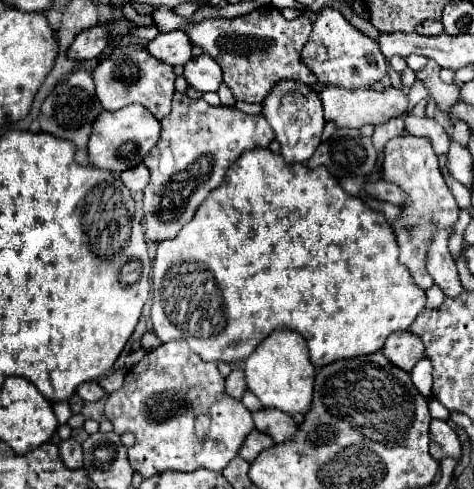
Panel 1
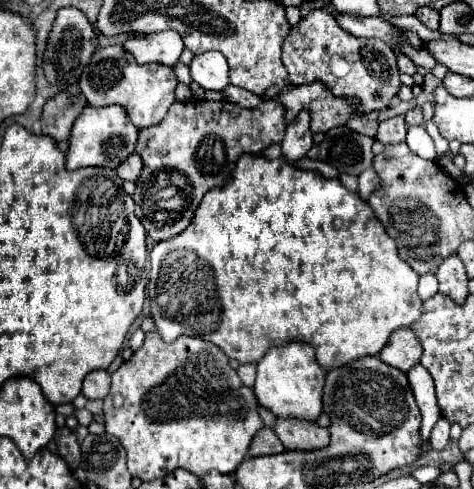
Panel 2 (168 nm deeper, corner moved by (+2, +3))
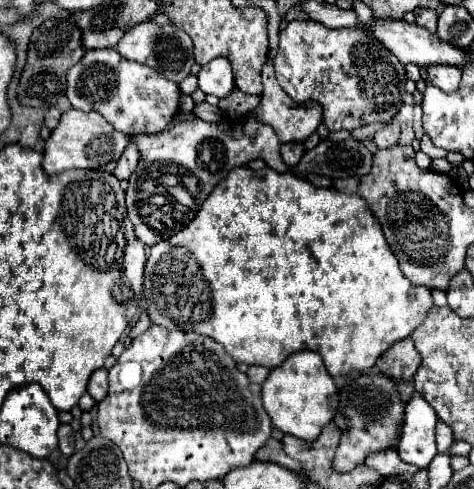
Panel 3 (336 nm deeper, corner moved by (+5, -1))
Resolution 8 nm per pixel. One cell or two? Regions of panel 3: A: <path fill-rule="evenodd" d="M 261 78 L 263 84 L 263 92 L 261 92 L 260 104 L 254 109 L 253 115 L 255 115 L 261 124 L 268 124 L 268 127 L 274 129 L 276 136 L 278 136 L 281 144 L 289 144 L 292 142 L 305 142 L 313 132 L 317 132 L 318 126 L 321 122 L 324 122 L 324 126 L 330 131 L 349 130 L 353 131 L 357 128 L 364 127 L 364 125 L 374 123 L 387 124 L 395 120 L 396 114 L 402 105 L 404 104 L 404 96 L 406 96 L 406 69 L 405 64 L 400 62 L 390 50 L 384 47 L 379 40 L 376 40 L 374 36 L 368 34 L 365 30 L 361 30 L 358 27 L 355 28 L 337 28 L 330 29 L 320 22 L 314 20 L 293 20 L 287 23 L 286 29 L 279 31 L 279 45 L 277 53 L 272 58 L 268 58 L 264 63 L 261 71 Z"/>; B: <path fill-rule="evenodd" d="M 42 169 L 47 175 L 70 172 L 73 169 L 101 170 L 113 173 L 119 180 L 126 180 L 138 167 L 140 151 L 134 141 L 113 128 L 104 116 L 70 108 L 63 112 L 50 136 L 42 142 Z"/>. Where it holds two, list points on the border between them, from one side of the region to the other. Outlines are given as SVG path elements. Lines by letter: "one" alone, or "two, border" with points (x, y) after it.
A: two, border (272, 58), (274, 77), (283, 91), (298, 103), (315, 101), (322, 108), (323, 121)
B: two, border (131, 141), (121, 152), (113, 173)

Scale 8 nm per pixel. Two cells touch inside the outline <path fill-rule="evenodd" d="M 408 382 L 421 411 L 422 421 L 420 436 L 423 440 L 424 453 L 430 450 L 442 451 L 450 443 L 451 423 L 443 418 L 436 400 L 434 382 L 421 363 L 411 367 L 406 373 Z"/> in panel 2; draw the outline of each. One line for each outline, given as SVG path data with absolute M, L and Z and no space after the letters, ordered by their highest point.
M421 363L411 367L406 375L415 401L421 411L420 436L423 440L424 453L427 453L430 449L430 432L442 416L438 400L436 400L434 382L429 375L429 371L421 366Z
M442 415L430 432L430 450L442 451L447 448L447 445L450 443L450 427L451 423L449 423L446 418L443 418Z

